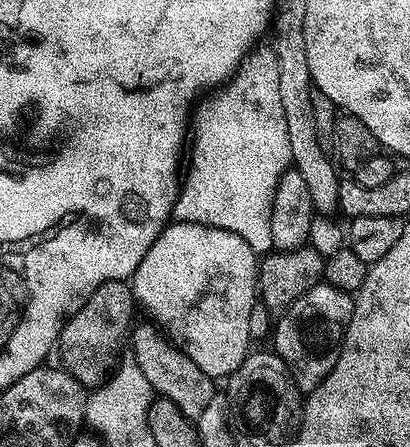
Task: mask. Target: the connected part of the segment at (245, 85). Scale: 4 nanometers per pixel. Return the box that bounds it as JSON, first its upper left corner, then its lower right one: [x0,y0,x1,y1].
[173,45,291,256]

